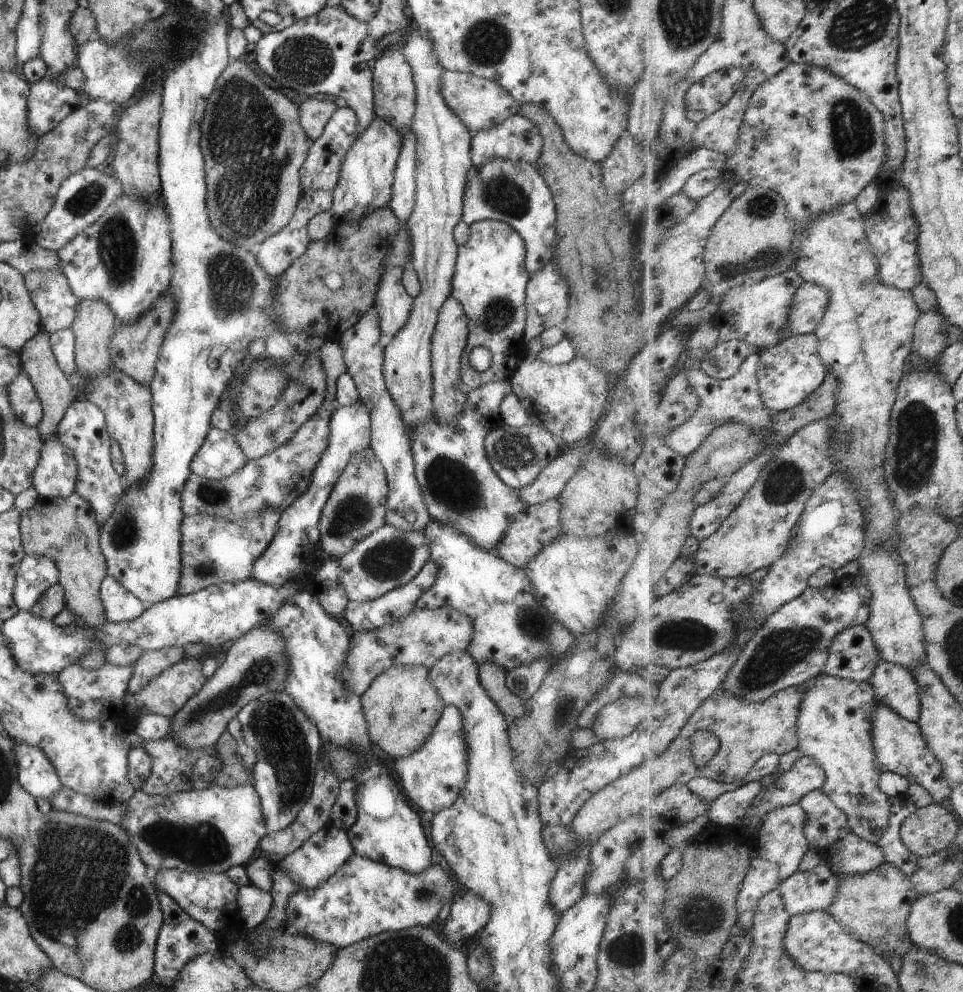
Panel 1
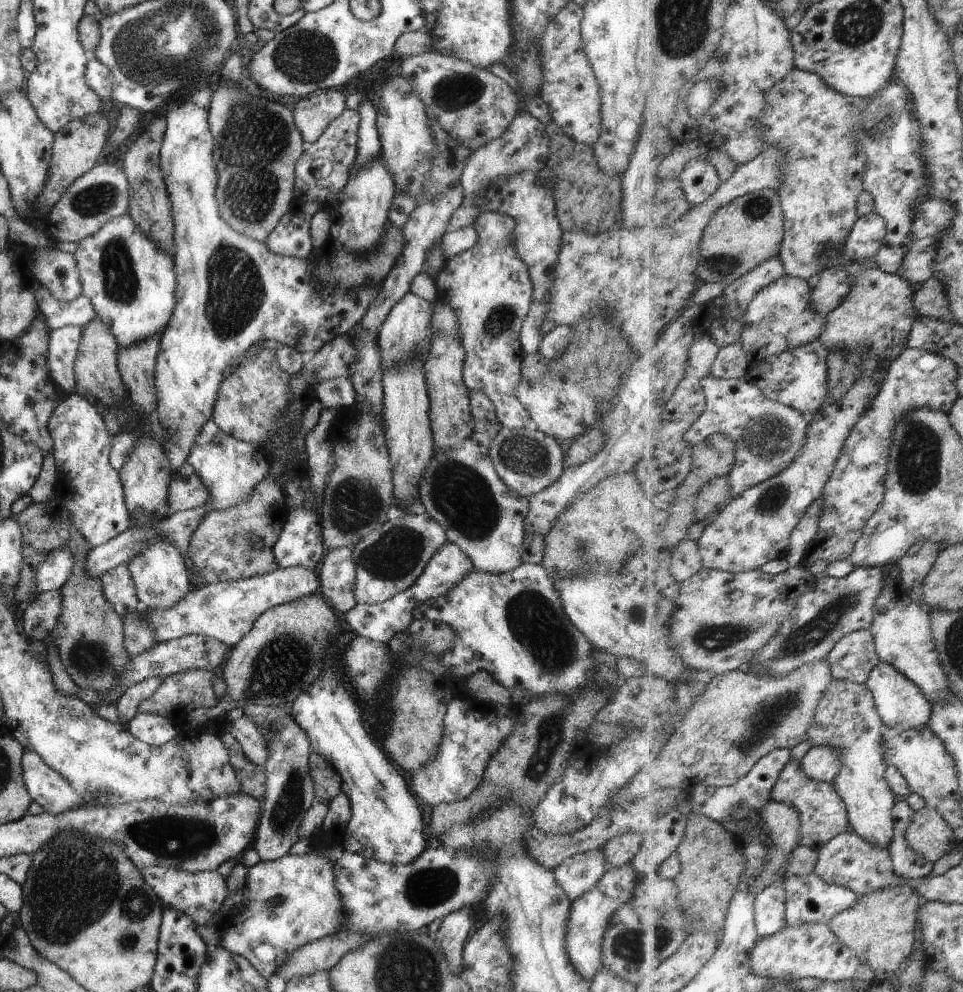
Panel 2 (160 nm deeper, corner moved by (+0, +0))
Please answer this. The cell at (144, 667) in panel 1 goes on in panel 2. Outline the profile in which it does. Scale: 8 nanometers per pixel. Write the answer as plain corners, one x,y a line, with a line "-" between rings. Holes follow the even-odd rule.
149,677
141,682
127,686
116,698
115,704
119,721
129,722
137,714
137,705
145,700
161,684
159,677

